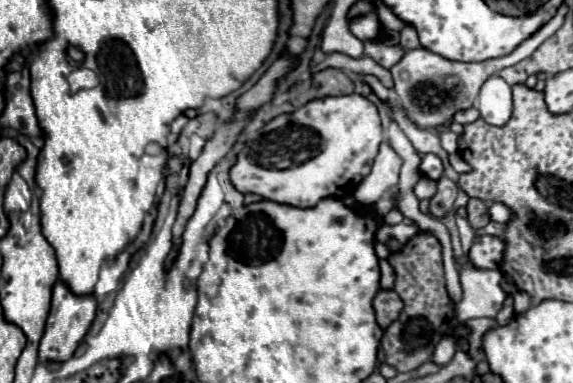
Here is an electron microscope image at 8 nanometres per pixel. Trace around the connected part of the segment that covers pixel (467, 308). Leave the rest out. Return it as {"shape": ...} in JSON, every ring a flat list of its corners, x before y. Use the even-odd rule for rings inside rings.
{"shape":[[471,261,459,265,463,299,455,305,459,321,471,317,495,317,503,307,507,293,501,289,501,271,479,269]]}

